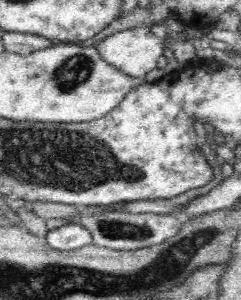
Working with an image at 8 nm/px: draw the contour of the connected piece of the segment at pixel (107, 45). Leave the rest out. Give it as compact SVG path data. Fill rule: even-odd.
M132 28L116 32L96 44L103 60L130 79L143 79L161 66L166 49L160 37L150 28Z

